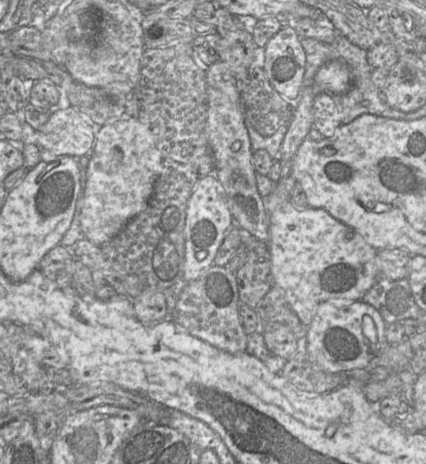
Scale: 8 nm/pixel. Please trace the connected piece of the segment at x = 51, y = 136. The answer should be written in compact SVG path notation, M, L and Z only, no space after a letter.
M71 105L66 109L52 109L48 121L36 131L36 139L36 145L41 149L48 150L56 156L72 156L78 160L92 149L95 135L82 114Z

